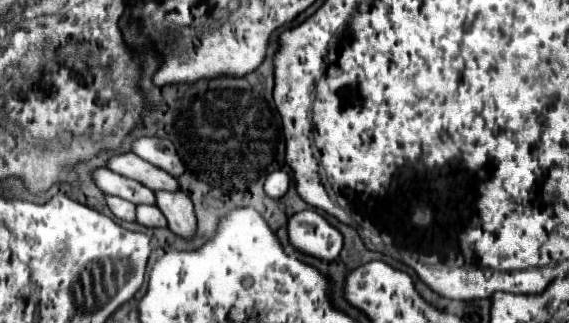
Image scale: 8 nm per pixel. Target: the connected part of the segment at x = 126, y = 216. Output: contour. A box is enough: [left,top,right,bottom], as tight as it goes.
[107,196,135,222]

